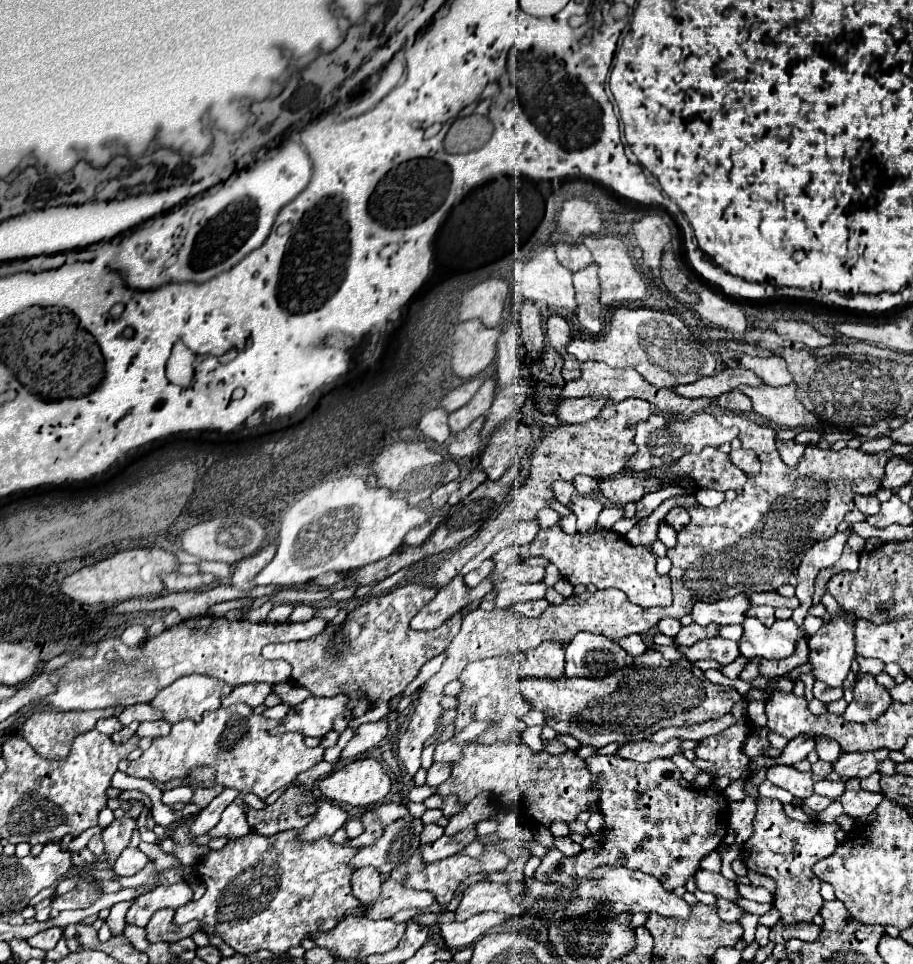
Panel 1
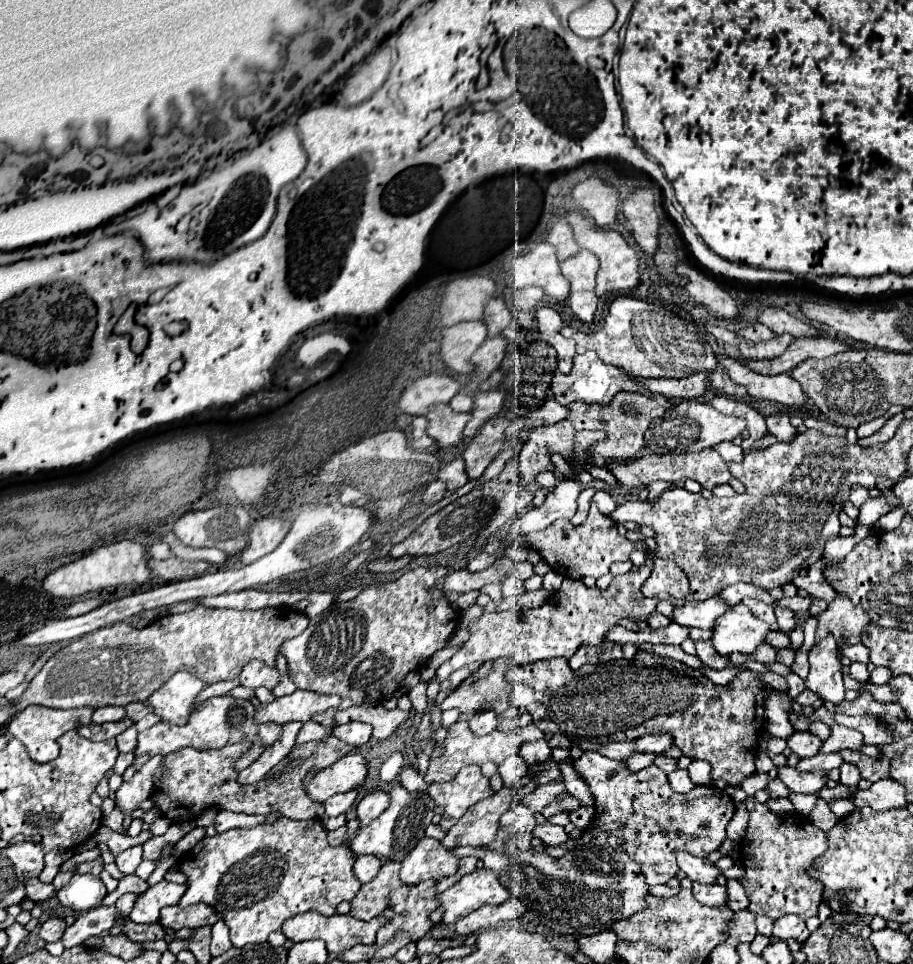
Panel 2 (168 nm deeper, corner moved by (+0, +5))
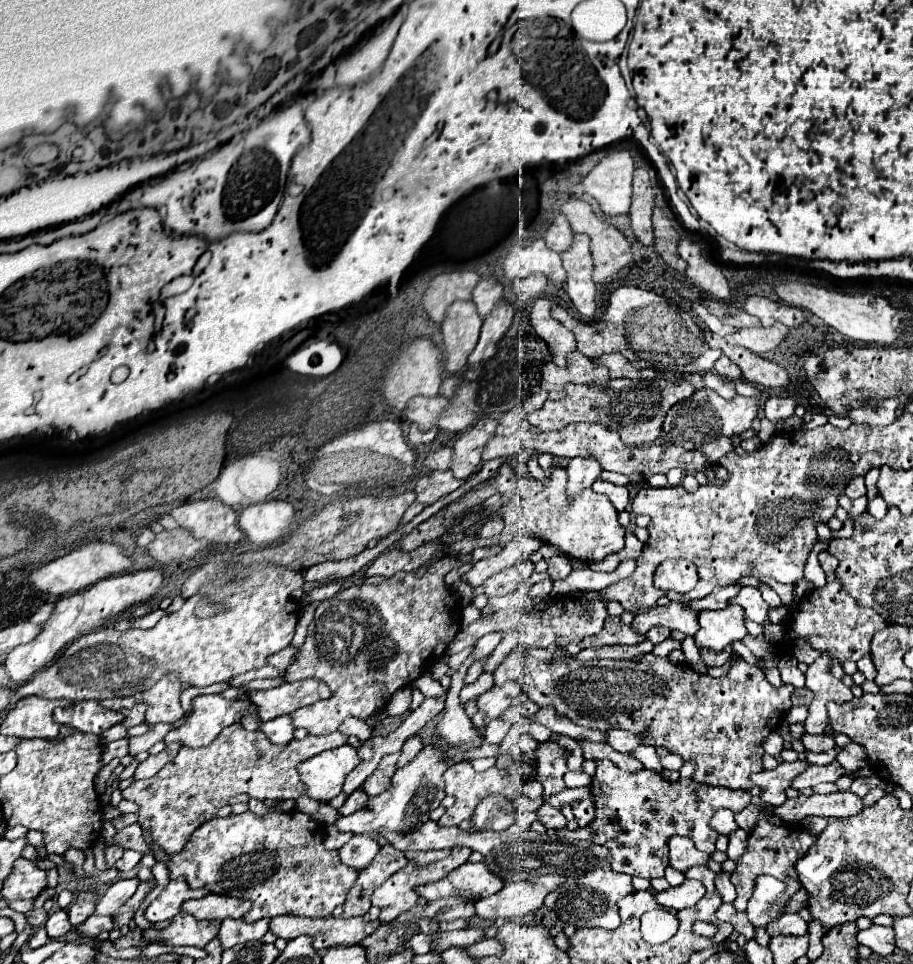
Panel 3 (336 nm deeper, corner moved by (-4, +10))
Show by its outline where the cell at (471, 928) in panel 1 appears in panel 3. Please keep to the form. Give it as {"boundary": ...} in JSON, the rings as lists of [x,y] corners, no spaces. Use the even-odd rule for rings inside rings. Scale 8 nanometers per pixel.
{"boundary":[[[544,874],[534,880],[508,882],[500,892],[476,902],[476,916],[486,920],[526,916],[542,908],[544,898],[554,892],[562,880],[564,876],[560,874]]]}

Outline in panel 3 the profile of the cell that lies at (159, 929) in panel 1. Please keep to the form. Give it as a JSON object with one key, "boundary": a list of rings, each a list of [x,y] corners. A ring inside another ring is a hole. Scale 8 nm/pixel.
{"boundary":[[[208,894],[200,900],[188,900],[182,906],[184,912],[192,914],[198,920],[226,920],[226,918],[242,918],[250,910],[250,900],[238,900],[220,894]]]}

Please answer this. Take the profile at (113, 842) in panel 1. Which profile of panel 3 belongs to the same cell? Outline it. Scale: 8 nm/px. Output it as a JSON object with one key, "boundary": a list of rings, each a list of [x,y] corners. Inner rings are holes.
{"boundary":[[[172,742],[172,744],[166,744],[166,748],[164,748],[160,754],[150,754],[150,756],[138,766],[138,770],[136,770],[136,774],[134,774],[134,780],[142,780],[142,778],[150,778],[150,776],[158,774],[160,768],[164,768],[168,762],[172,762],[172,758],[174,758],[176,752],[180,750],[180,746],[182,746],[182,744]]]}

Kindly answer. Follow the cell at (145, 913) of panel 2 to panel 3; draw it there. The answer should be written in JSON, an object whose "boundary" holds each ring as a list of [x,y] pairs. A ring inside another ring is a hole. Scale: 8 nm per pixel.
{"boundary":[[[184,878],[170,880],[168,886],[162,890],[162,894],[146,908],[146,920],[150,924],[162,922],[162,920],[170,920],[182,910],[182,904],[186,900],[202,898],[202,896],[204,896],[204,890],[188,888],[188,882]]]}

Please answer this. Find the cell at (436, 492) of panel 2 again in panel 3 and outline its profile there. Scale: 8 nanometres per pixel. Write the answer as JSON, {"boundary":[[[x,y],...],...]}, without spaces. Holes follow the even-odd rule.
{"boundary":[[[434,470],[430,474],[424,474],[418,478],[416,482],[416,500],[422,502],[424,506],[434,504],[440,496],[454,492],[456,488],[460,488],[464,484],[464,480],[456,480],[452,476],[452,472],[448,470]]]}

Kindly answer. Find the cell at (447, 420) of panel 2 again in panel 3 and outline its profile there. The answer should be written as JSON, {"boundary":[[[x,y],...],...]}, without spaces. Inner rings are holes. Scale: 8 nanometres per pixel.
{"boundary":[[[414,396],[412,400],[408,400],[408,408],[404,410],[404,416],[408,422],[418,424],[418,428],[426,432],[432,426],[436,426],[436,418],[446,406],[448,400],[444,396],[432,396],[432,398]]]}

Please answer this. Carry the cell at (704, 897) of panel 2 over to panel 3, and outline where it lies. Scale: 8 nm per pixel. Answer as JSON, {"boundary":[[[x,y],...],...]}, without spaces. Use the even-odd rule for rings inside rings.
{"boundary":[[[696,866],[696,868],[688,868],[688,872],[684,872],[686,878],[696,878],[700,880],[708,892],[714,892],[714,872],[708,866]]]}

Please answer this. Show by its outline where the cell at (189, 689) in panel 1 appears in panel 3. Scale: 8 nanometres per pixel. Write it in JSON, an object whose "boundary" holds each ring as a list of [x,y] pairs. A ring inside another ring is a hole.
{"boundary":[[[174,676],[160,678],[152,688],[144,690],[140,700],[148,706],[146,710],[146,722],[148,724],[172,724],[184,716],[184,710],[180,706],[180,692],[182,684],[174,680]]]}

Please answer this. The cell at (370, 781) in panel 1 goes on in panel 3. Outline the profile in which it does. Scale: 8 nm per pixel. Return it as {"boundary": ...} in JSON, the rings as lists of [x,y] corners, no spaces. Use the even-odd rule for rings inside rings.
{"boundary":[[[344,744],[342,748],[332,748],[328,752],[312,756],[298,766],[302,784],[306,786],[306,796],[318,802],[330,802],[342,792],[346,776],[360,764],[356,748]]]}

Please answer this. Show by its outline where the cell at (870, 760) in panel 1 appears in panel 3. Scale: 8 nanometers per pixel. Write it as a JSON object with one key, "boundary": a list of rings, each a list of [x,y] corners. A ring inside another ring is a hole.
{"boundary":[[[782,762],[774,770],[762,770],[756,776],[752,776],[752,782],[762,790],[760,798],[770,806],[780,806],[786,800],[784,790],[790,786],[794,776],[804,772],[808,768],[808,762]]]}

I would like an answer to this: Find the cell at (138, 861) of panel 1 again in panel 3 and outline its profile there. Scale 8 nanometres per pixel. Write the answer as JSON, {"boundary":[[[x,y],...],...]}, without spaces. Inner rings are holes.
{"boundary":[[[126,850],[124,856],[116,862],[116,868],[118,868],[120,872],[128,872],[128,870],[132,870],[132,868],[138,866],[140,858],[142,858],[140,852],[136,852],[136,850]]]}

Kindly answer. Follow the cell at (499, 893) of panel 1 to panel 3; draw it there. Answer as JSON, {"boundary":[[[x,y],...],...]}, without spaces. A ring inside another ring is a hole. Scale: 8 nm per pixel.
{"boundary":[[[466,862],[458,866],[452,874],[448,874],[444,880],[416,886],[416,892],[424,896],[428,902],[442,896],[454,896],[454,894],[478,900],[478,898],[486,898],[498,892],[502,886],[504,882],[498,876],[494,876],[484,866],[484,862],[478,862],[478,864]]]}

